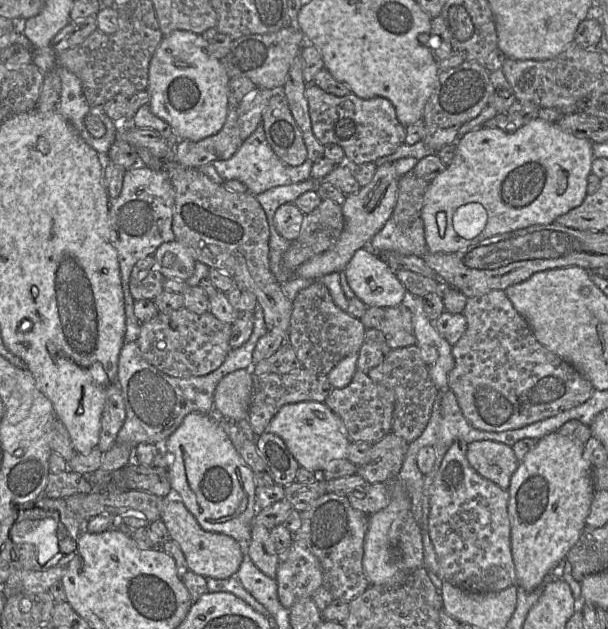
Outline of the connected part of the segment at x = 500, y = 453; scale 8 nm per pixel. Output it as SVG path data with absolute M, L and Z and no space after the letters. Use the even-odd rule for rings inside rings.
M489 440L468 444L467 460L480 476L504 490L519 464L510 446Z

